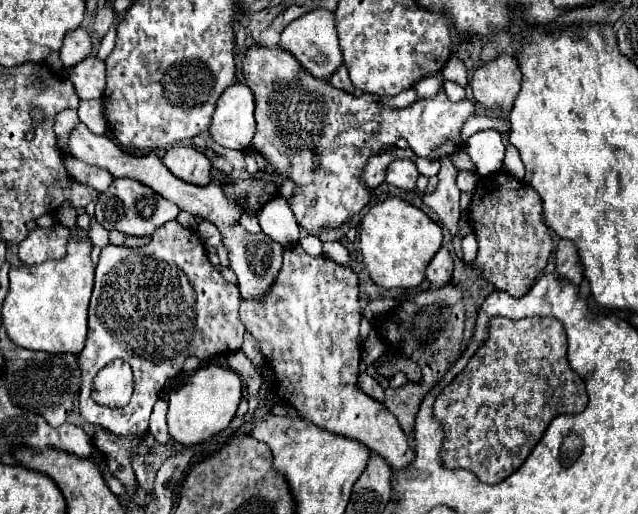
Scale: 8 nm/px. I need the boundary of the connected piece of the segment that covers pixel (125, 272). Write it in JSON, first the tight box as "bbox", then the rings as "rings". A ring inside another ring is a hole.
{"bbox":[78,220,244,434],"rings":[[[176,220],[158,228],[142,248],[108,244],[96,266],[88,338],[84,350],[78,354],[82,366],[82,418],[114,434],[146,432],[160,390],[182,370],[186,356],[194,354],[200,360],[208,360],[224,350],[234,352],[242,346],[244,326],[238,318],[238,306],[238,288],[228,284],[210,264],[200,236]],[[186,330],[196,330],[196,334],[186,336]],[[114,358],[126,360],[134,372],[134,394],[124,408],[108,408],[92,400],[94,376]]]}

